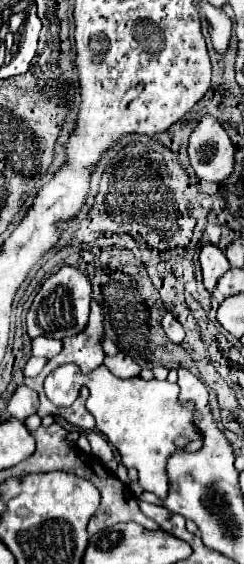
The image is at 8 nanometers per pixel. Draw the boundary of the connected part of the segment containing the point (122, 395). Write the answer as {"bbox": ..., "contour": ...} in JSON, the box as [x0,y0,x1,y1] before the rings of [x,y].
{"bbox":[87,365,201,497],"contour":[[[105,365],[97,367],[87,375],[89,399],[87,409],[97,421],[97,429],[107,437],[107,441],[117,449],[125,467],[135,467],[139,471],[139,483],[145,491],[155,493],[157,497],[167,497],[167,473],[165,463],[169,455],[175,451],[175,437],[187,435],[191,437],[189,449],[199,449],[201,439],[193,425],[195,413],[191,405],[181,407],[177,403],[179,387],[169,381],[145,381],[141,377],[119,379]]]}

